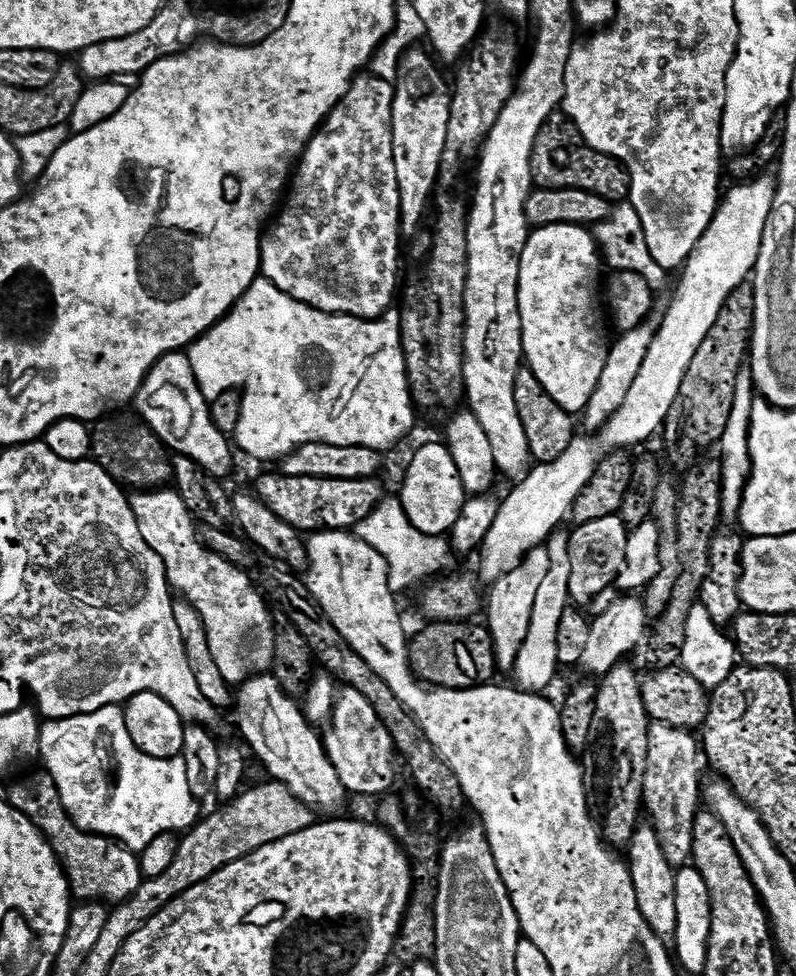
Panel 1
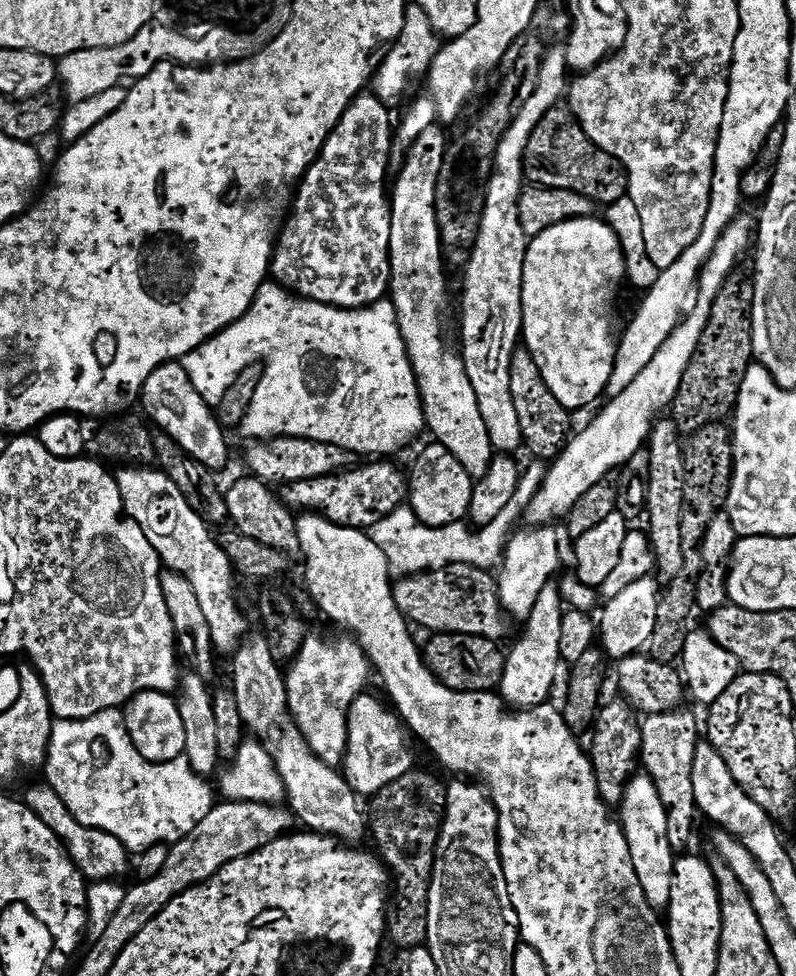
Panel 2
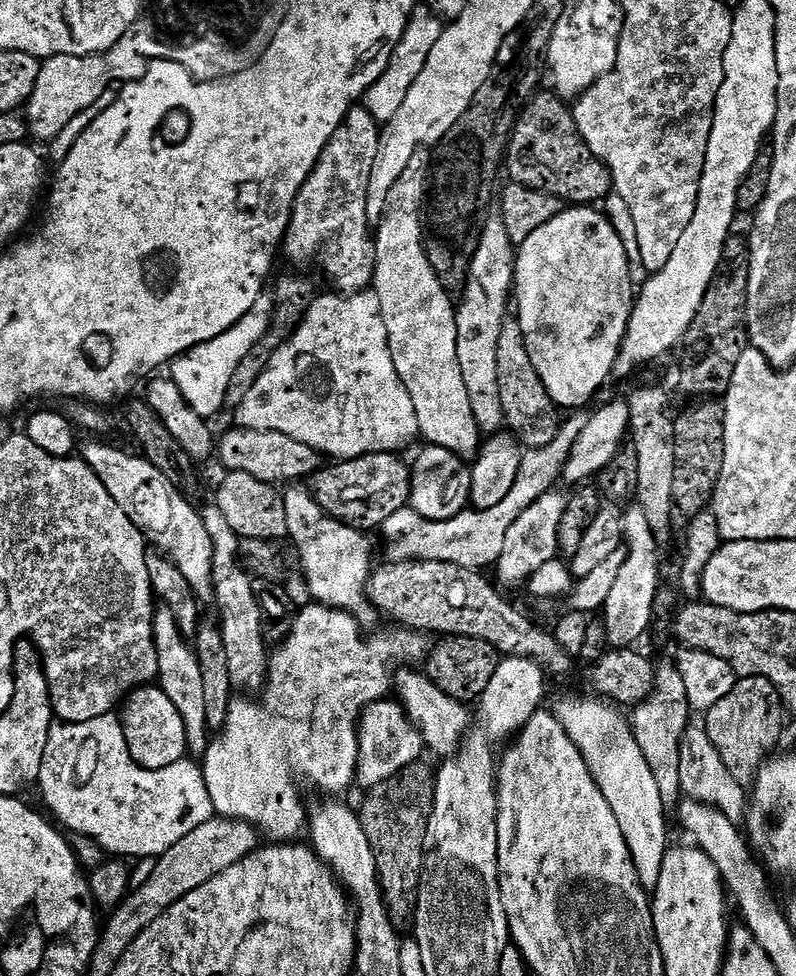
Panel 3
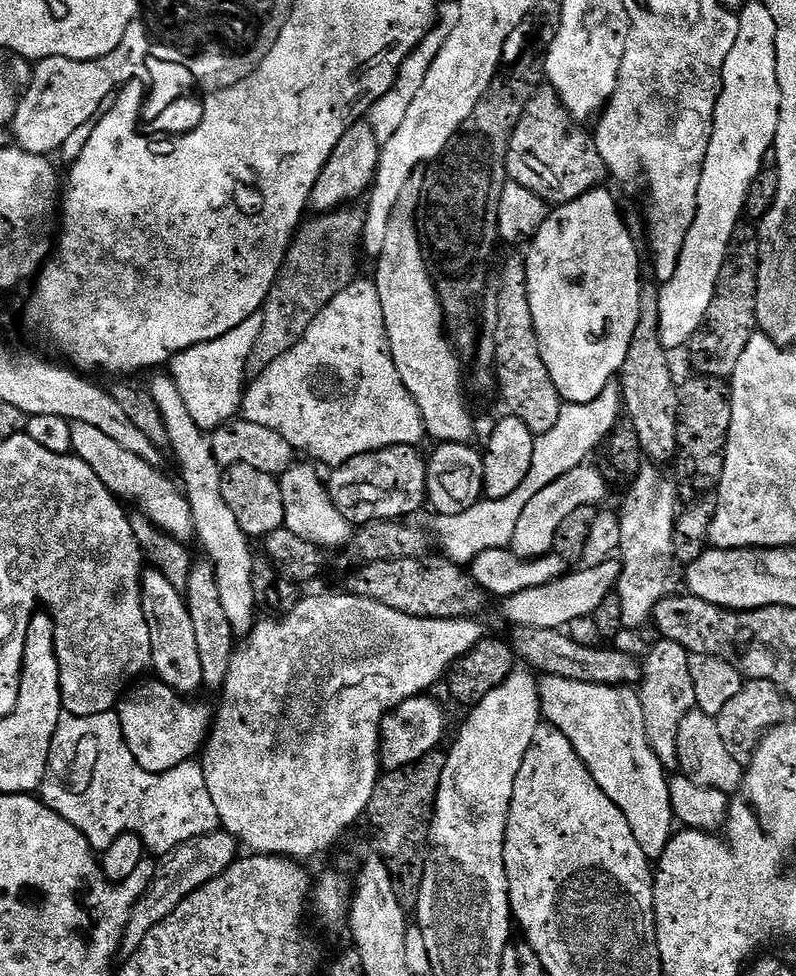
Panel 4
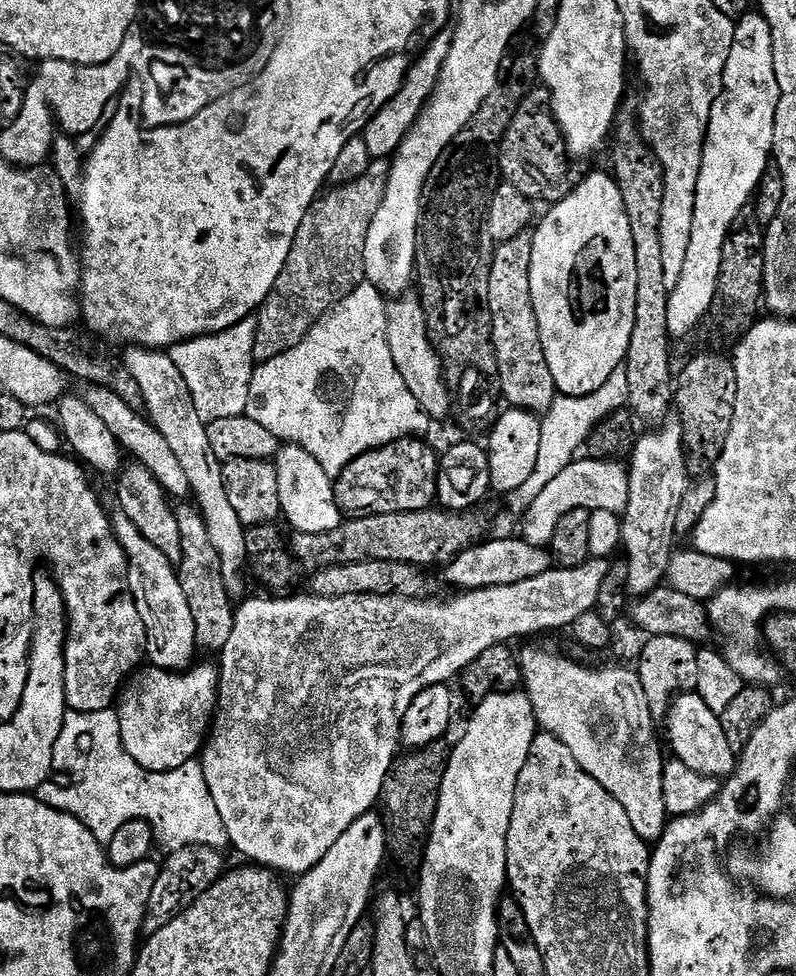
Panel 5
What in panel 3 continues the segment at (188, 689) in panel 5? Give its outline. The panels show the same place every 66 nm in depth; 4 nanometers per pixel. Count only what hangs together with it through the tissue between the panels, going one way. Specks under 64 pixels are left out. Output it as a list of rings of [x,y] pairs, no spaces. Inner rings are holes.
[[[140,686],[127,697],[122,708],[122,723],[130,754],[144,768],[165,768],[185,759],[190,743],[186,722],[159,686]]]

